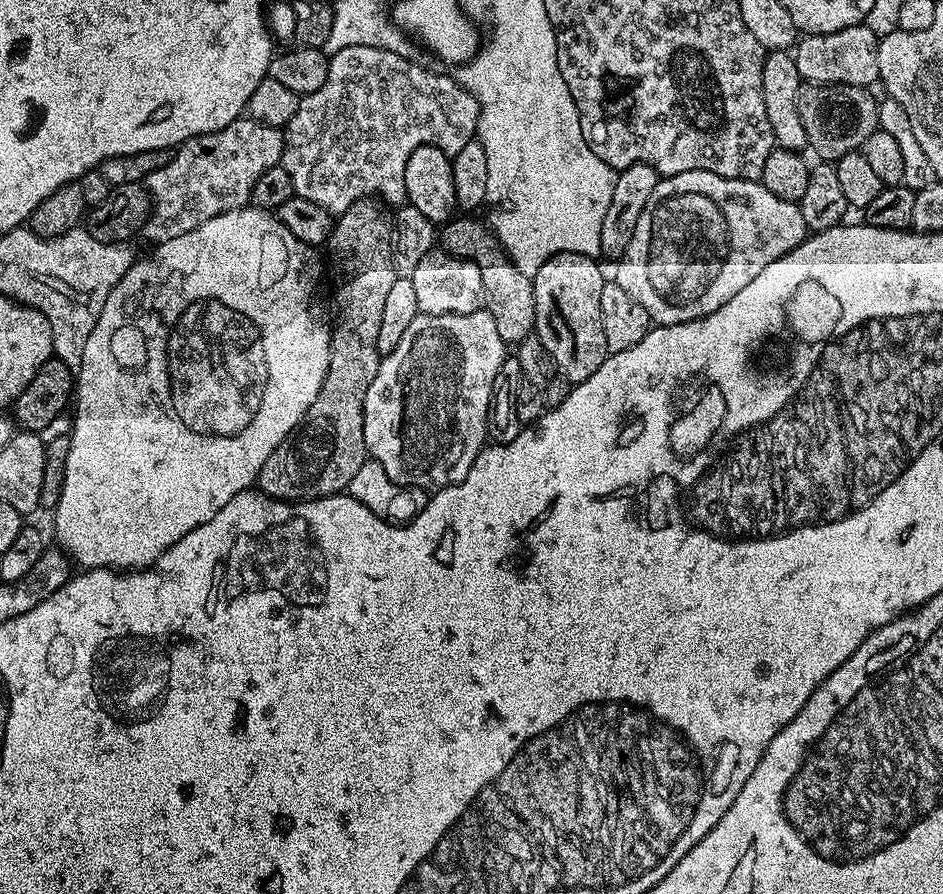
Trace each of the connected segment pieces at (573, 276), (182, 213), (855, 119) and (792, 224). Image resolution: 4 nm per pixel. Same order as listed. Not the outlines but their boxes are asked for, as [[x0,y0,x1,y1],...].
[[532,252,610,386],[142,118,283,246],[798,83,880,162],[614,172,808,325]]

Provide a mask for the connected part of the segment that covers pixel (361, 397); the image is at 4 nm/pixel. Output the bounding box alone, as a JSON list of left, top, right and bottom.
[258,198,398,500]

